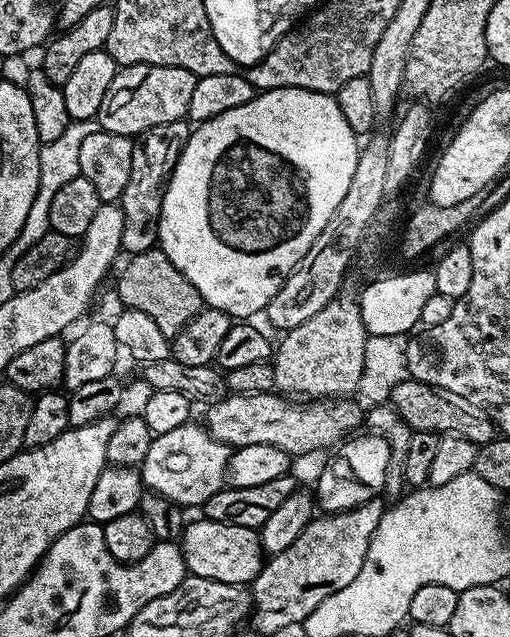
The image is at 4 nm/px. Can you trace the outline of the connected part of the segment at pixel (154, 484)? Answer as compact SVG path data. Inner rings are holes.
M188 423L174 431L165 431L160 437L152 436L148 454L141 464L143 484L148 490L175 505L202 507L210 497L225 487L227 464L232 446L221 443L202 424Z

